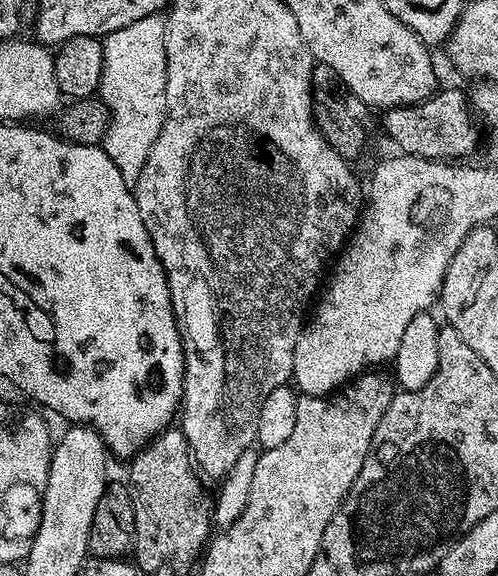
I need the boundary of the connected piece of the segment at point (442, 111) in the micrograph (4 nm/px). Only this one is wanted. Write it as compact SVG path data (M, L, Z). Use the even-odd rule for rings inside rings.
M446 88L435 91L430 99L423 104L409 104L403 108L391 108L385 113L382 124L386 127L386 132L390 135L390 140L395 144L399 153L408 156L419 156L429 160L444 160L447 162L462 162L474 151L480 148L480 124L468 103L468 96L458 88Z

